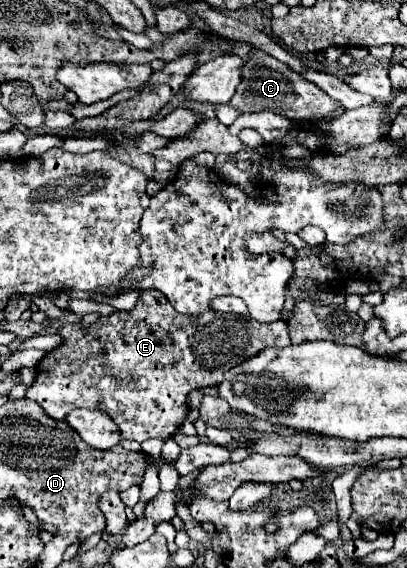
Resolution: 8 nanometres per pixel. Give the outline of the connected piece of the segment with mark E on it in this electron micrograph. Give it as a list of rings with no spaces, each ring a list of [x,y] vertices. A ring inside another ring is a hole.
[[[156,289],[144,291],[134,309],[116,311],[108,317],[100,317],[94,325],[88,327],[86,333],[80,329],[80,323],[66,323],[58,329],[58,333],[64,337],[64,343],[50,351],[36,365],[36,381],[26,391],[26,397],[36,401],[56,421],[62,421],[74,407],[100,409],[116,421],[122,439],[134,439],[138,443],[150,437],[158,437],[162,441],[172,437],[182,425],[182,419],[186,419],[188,415],[186,395],[192,389],[218,385],[224,371],[242,363],[244,359],[254,357],[266,347],[290,345],[288,325],[284,321],[260,323],[252,321],[252,317],[240,317],[220,311],[208,311],[190,319],[176,313],[172,305],[168,305],[168,299]],[[110,327],[118,327],[112,339]],[[166,327],[176,327],[176,335]]]

